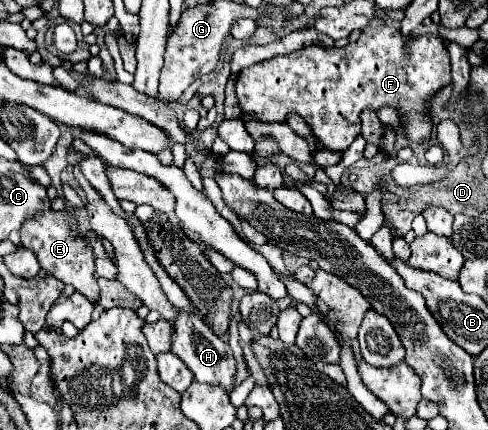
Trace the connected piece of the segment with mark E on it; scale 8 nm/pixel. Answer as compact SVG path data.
M46 209L44 213L34 213L24 221L20 227L20 239L22 245L32 249L38 255L38 261L44 271L48 271L52 277L60 279L66 285L72 285L78 293L82 293L88 301L94 305L98 303L98 281L94 273L94 257L92 257L92 247L84 241L82 231L78 229L78 217L74 209Z

